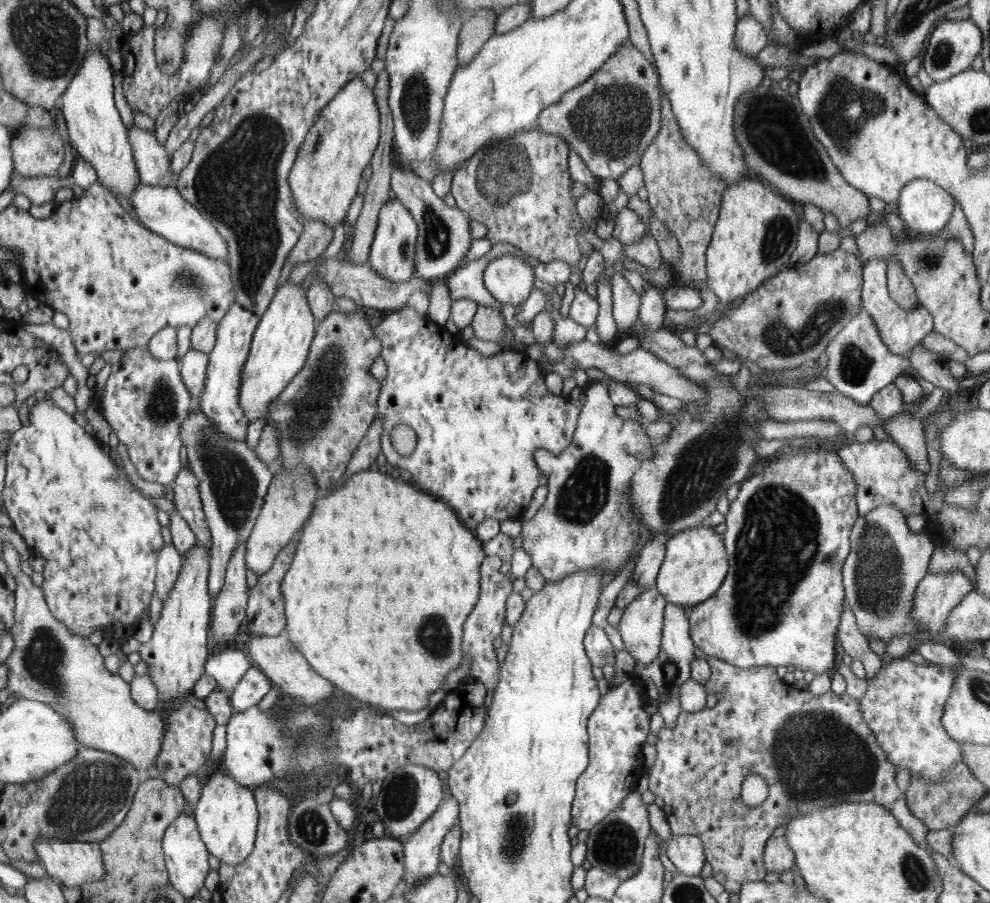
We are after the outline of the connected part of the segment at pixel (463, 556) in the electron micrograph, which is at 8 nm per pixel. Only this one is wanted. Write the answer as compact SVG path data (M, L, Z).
M369 468L365 472L353 474L341 488L335 492L321 494L313 506L313 512L305 526L299 530L297 538L297 550L293 556L293 562L289 570L285 572L285 578L281 582L281 594L285 602L285 616L287 616L287 628L283 634L289 638L291 646L313 666L313 672L327 680L331 686L343 690L345 694L351 694L353 700L363 702L375 710L381 708L381 712L389 714L393 710L403 710L407 714L425 710L427 696L435 690L441 690L443 678L459 666L459 638L463 634L467 614L473 612L477 598L479 598L479 566L485 558L483 542L475 538L467 528L463 528L455 514L435 498L423 494L421 490L413 486L385 486L385 476L381 472L371 472Z

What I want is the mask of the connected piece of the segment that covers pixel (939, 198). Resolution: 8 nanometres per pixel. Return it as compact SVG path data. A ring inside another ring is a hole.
M909 180L899 192L895 212L913 236L935 236L945 232L955 200L929 180Z

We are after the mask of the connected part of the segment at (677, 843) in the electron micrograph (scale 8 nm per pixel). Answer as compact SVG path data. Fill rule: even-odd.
M671 836L663 846L667 848L667 858L677 868L677 874L699 876L707 858L703 852L703 842L697 836Z

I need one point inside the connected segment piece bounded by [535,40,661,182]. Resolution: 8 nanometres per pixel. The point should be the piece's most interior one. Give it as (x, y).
(609, 120)

